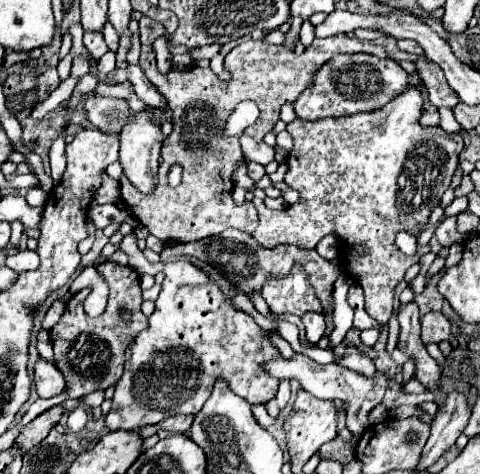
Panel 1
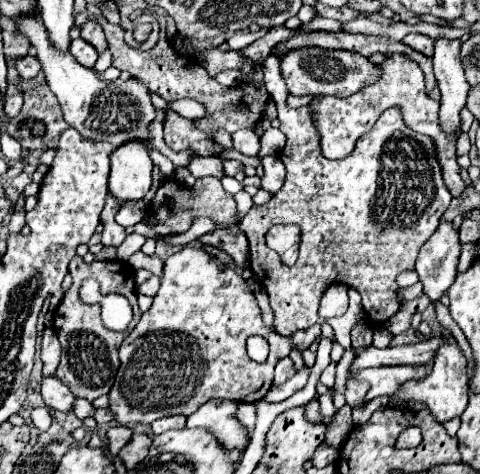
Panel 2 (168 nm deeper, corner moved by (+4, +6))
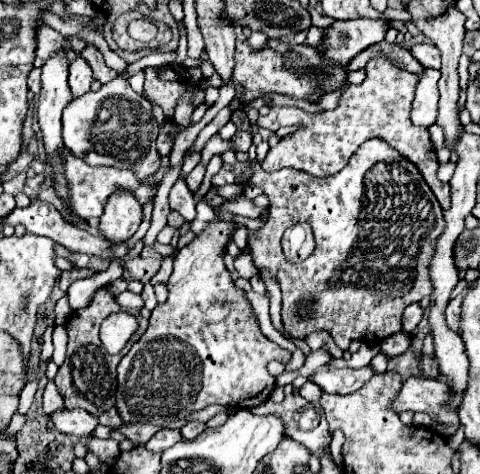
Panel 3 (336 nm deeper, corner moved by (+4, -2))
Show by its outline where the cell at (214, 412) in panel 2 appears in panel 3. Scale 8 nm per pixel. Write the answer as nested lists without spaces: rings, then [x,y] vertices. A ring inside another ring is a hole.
[[[188,422],[180,432],[182,432],[182,438],[184,440],[194,440],[202,430],[204,430],[204,424],[202,422]]]

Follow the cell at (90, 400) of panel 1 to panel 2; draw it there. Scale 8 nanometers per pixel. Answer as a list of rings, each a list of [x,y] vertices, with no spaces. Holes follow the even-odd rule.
[[[76,398],[76,404],[74,404],[74,414],[80,418],[80,420],[84,420],[86,416],[92,416],[94,414],[94,406],[86,400],[86,398]]]

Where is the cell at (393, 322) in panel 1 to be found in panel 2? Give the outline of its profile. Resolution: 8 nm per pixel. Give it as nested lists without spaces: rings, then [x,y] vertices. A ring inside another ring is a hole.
[[[420,281],[412,286],[400,288],[397,291],[397,299],[400,303],[410,301],[423,294],[423,285]]]

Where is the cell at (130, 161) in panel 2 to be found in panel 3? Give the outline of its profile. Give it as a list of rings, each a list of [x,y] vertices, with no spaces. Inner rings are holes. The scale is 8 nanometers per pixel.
[[[118,190],[108,200],[100,216],[100,234],[112,244],[122,244],[134,236],[142,222],[142,206],[130,190]]]

